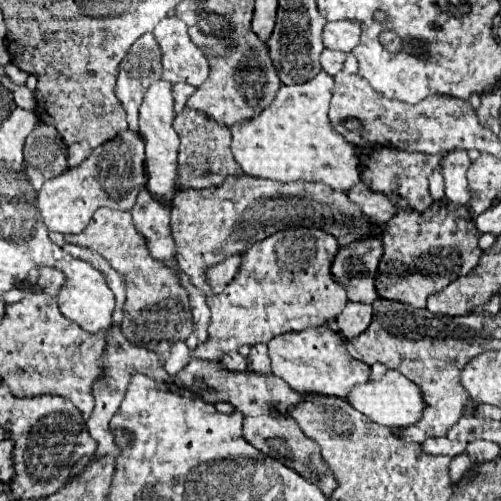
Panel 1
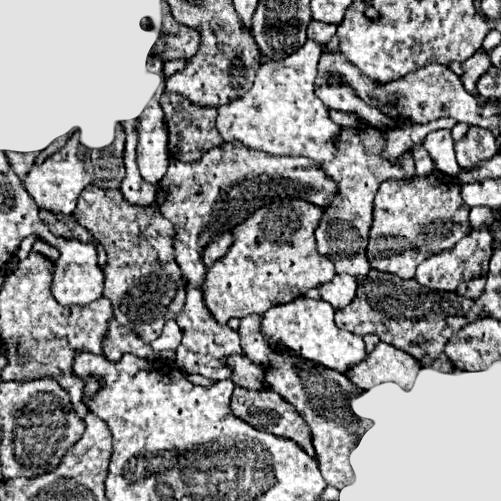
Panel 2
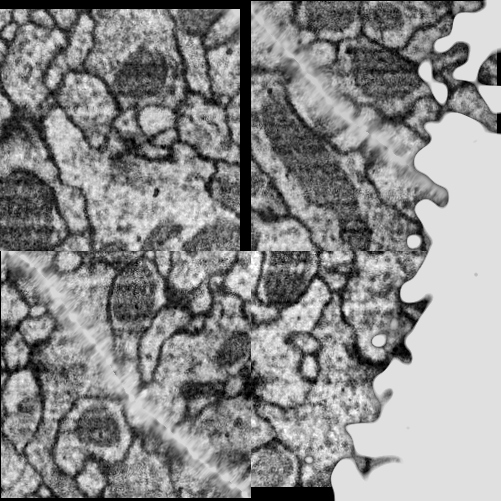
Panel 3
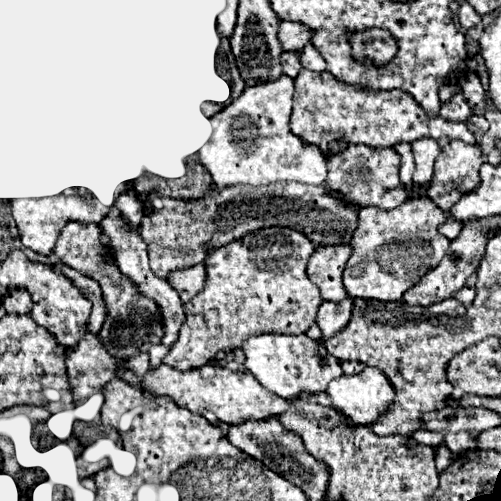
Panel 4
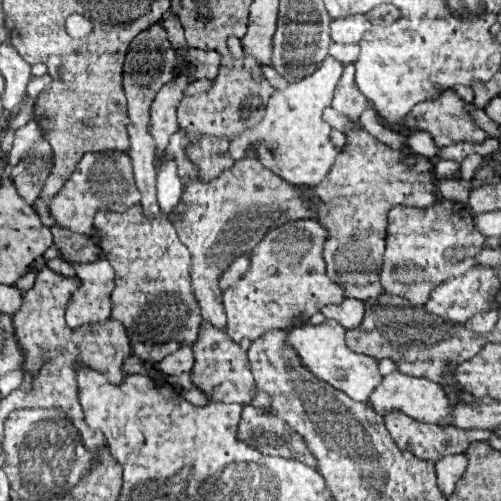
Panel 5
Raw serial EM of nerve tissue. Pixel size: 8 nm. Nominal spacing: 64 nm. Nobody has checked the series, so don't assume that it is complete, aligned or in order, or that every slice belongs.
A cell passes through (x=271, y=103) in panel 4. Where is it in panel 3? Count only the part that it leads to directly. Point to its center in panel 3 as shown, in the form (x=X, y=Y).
(x=274, y=376)

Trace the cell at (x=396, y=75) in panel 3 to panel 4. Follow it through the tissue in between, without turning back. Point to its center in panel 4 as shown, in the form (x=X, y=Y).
(x=410, y=344)

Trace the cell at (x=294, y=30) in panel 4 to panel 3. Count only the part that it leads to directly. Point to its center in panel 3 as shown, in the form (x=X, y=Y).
(x=343, y=252)

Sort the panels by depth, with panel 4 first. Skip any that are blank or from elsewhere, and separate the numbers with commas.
4, 1, 2, 5, 3

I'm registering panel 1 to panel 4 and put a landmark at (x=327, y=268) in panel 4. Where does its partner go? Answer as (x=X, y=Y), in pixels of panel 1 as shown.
(x=354, y=272)

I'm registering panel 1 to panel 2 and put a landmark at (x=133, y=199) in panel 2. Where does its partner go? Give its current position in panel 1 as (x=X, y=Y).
(x=146, y=222)

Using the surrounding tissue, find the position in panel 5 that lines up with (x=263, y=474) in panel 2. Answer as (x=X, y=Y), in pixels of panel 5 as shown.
(x=272, y=499)

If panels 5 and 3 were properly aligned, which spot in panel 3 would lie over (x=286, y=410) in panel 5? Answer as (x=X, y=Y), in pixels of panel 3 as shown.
(x=270, y=161)

